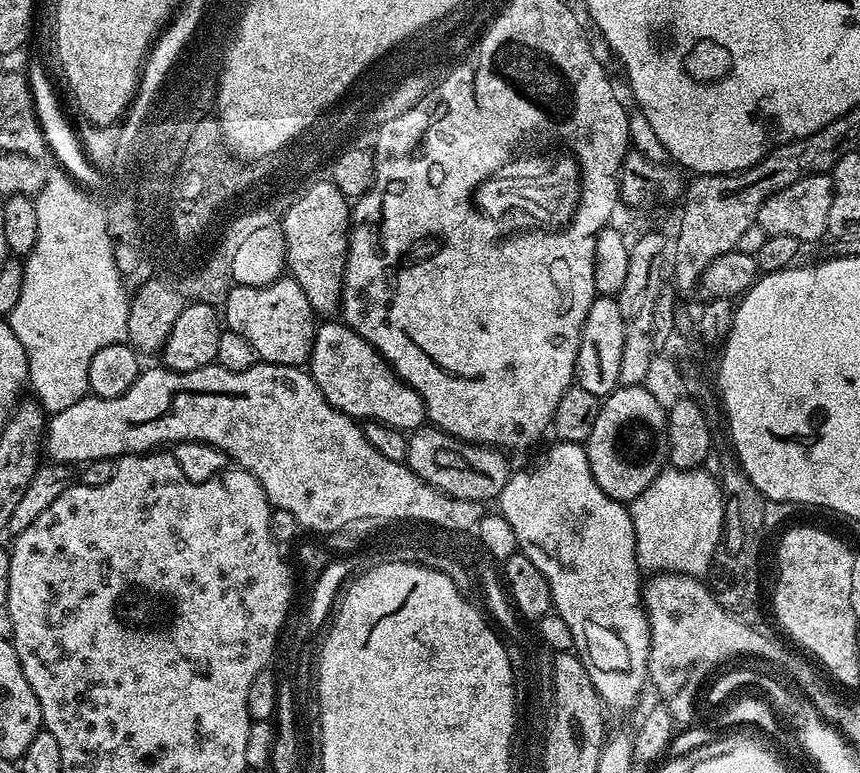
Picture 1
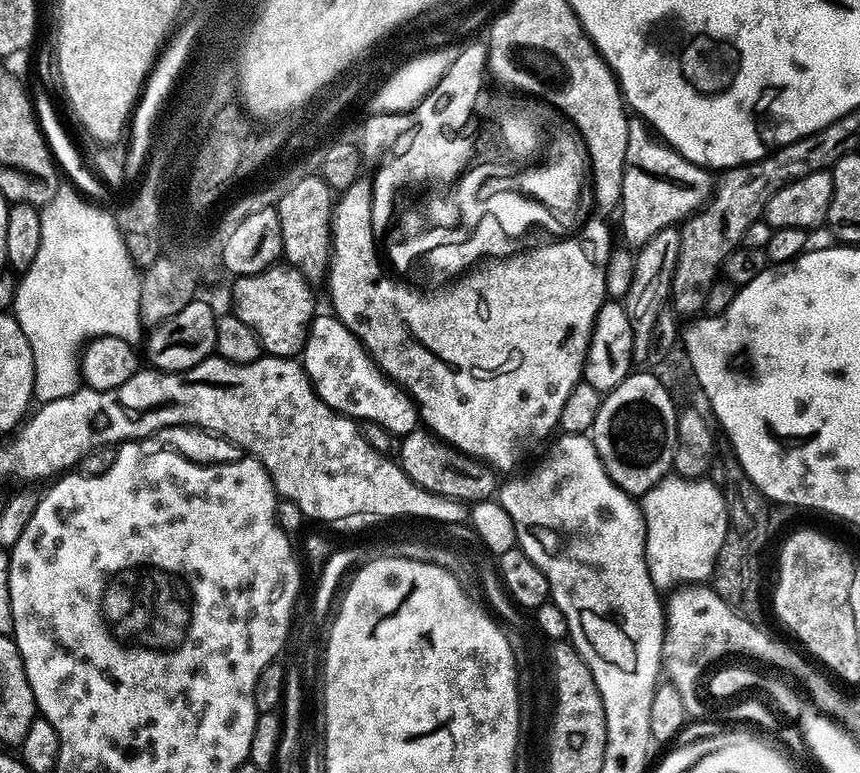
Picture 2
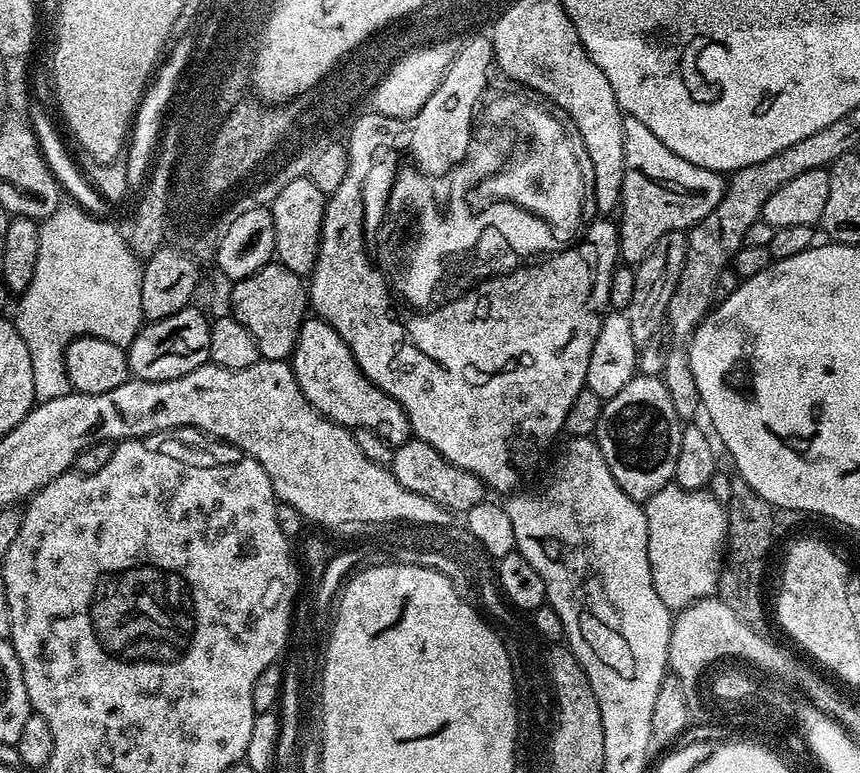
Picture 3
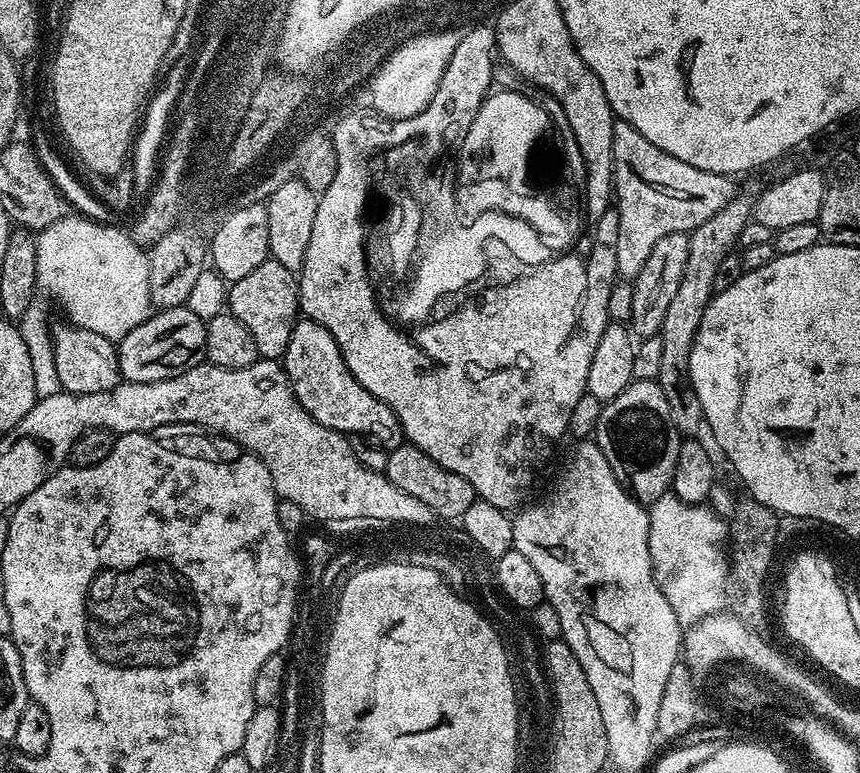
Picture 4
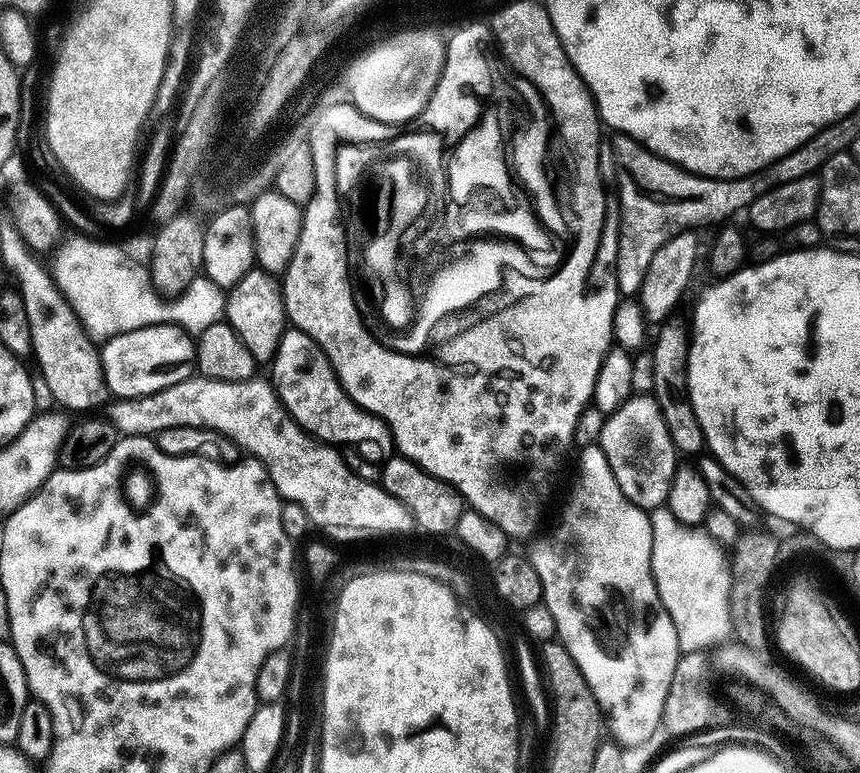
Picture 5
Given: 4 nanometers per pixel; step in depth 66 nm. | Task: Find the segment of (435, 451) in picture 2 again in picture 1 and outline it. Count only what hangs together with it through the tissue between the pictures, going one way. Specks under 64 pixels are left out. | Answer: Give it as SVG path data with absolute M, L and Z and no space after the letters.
M421 426L408 436L408 468L420 480L447 496L473 502L495 501L510 475L508 460L499 447L468 443L439 426Z

